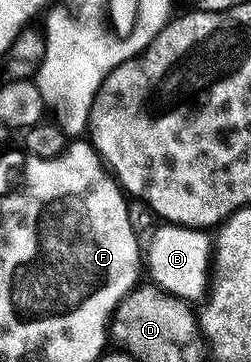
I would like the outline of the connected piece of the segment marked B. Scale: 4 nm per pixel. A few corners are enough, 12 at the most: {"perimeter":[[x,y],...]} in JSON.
{"perimeter":[[165,223],[146,244],[161,292],[203,301],[214,244],[207,231]]}

